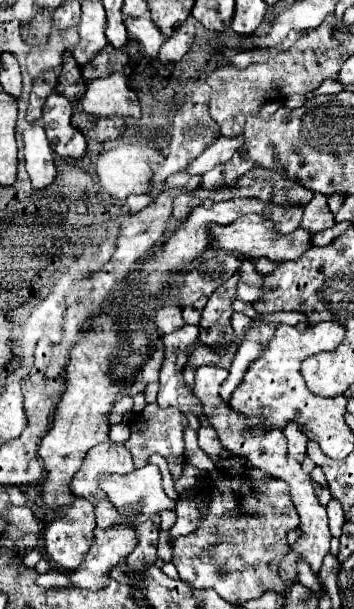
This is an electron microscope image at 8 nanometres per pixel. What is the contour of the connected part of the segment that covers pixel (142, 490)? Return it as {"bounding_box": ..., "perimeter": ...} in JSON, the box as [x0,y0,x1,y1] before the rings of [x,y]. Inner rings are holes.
{"bounding_box":[101,464,173,514],"perimeter":[[[149,464],[143,470],[135,470],[129,476],[113,476],[111,480],[101,480],[101,490],[109,496],[115,508],[133,510],[137,504],[153,506],[153,510],[137,510],[141,514],[157,514],[161,510],[171,510],[173,502],[163,490],[163,478],[159,466]]]}

